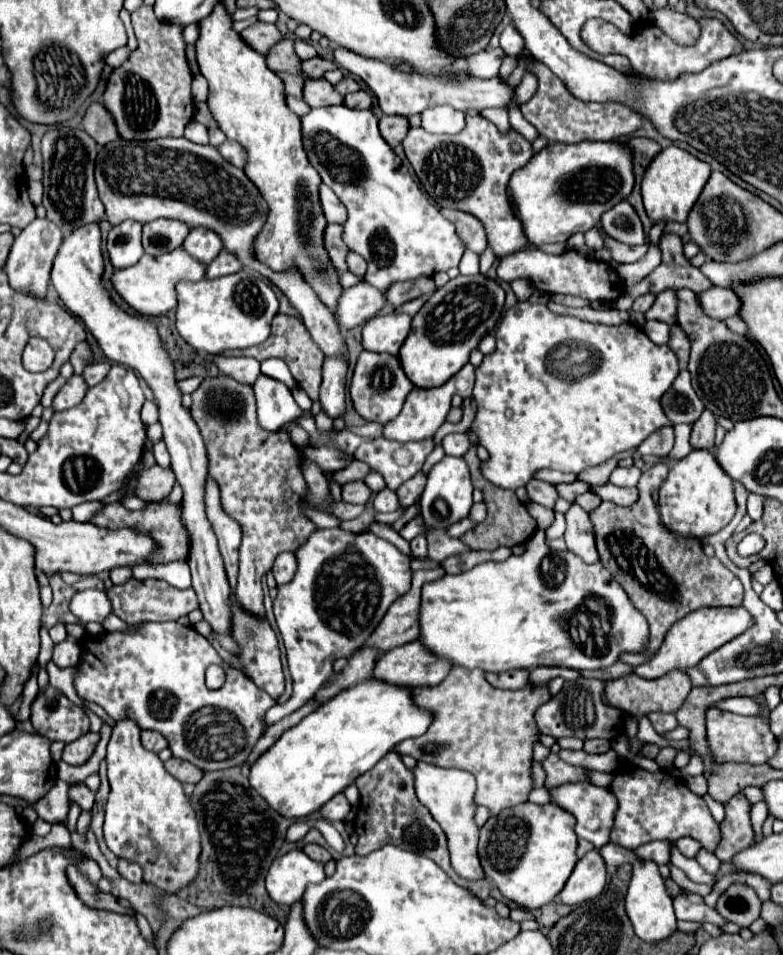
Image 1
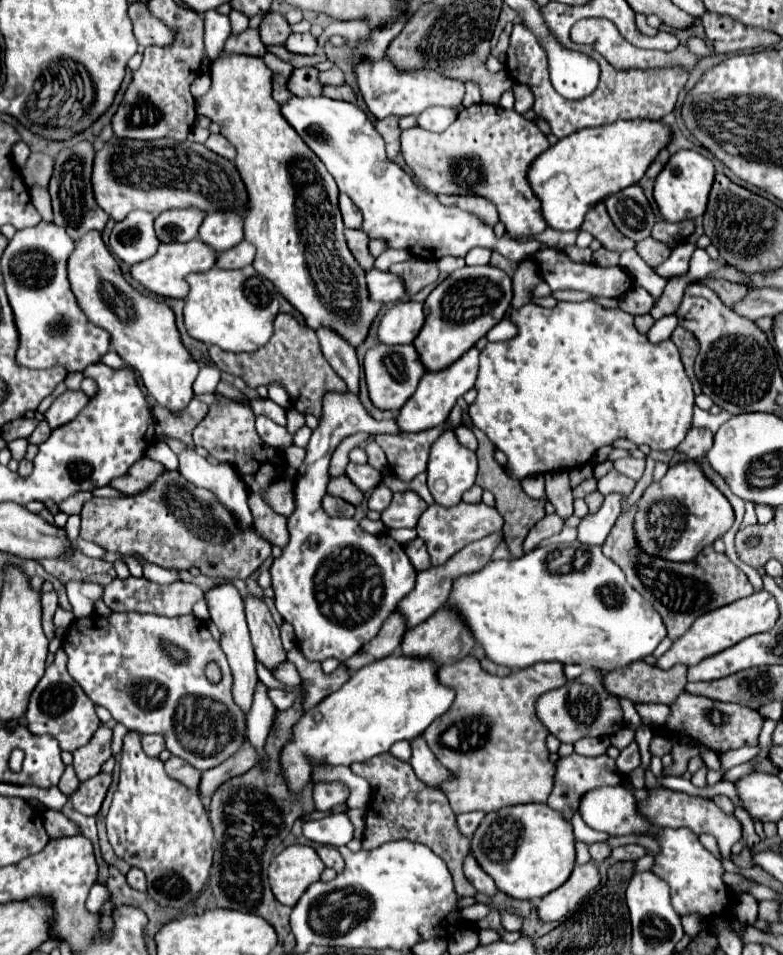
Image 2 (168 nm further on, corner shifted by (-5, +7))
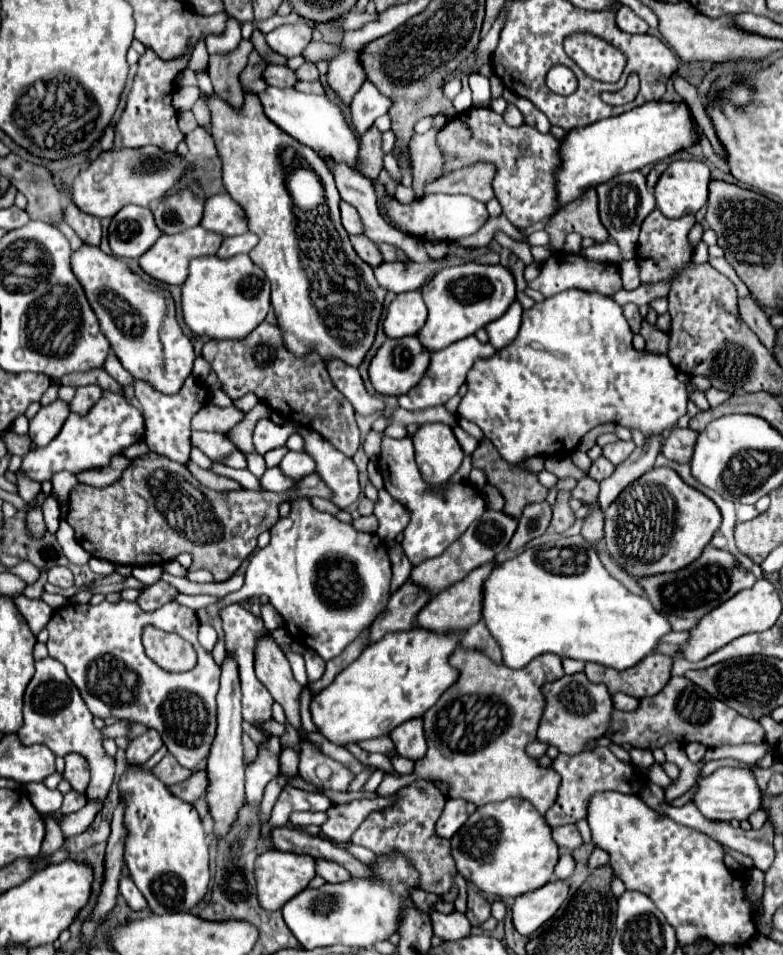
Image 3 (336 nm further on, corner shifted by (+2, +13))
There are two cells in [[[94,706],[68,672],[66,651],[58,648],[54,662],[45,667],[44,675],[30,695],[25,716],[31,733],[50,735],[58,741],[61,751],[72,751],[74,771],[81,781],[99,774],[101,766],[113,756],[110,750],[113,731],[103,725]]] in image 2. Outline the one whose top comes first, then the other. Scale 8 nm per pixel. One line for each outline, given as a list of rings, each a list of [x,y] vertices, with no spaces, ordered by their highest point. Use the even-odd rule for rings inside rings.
[[[58,648],[52,665],[45,667],[44,675],[29,698],[26,719],[31,733],[47,734],[58,741],[61,751],[74,751],[89,742],[98,727],[103,725],[96,714],[95,704],[86,696],[78,682],[67,670],[67,655]]]
[[[101,725],[87,744],[71,752],[74,755],[74,771],[79,780],[88,780],[99,774],[101,766],[113,756],[110,750],[112,732],[111,728]]]

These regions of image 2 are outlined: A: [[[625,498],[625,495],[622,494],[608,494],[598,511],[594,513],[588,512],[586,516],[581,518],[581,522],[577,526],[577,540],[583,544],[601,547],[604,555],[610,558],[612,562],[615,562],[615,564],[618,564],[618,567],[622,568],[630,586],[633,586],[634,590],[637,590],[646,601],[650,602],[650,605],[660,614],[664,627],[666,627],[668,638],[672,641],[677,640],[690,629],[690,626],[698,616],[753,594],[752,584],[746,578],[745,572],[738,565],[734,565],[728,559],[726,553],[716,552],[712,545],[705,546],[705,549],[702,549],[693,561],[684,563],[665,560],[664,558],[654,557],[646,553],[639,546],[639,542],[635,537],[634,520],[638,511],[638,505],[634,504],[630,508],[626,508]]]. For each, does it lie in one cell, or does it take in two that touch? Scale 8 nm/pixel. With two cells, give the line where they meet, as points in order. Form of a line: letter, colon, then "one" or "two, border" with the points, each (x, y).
A: two, border (624, 499), (620, 502), (619, 513), (601, 547)

